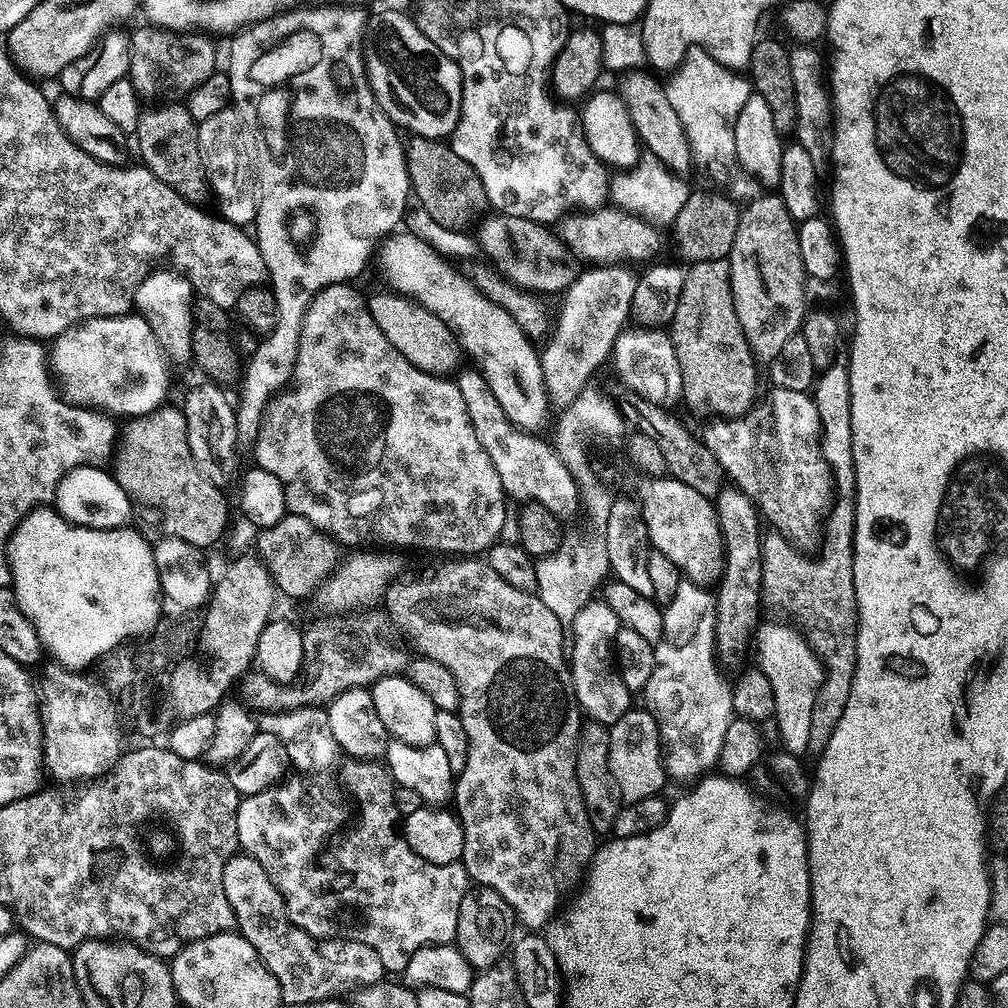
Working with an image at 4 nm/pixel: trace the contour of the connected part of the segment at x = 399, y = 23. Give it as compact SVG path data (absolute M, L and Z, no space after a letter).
M384 12L375 17L366 63L376 100L397 129L434 140L451 137L460 122L464 79L460 67L422 34L411 15Z

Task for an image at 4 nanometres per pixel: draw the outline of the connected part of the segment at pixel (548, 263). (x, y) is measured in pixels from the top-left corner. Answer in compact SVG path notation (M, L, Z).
M491 215L481 222L480 229L474 232L474 236L478 241L479 251L489 256L492 268L510 283L537 294L560 294L576 280L577 261L553 233L551 236L547 232L549 229L545 225L517 216Z

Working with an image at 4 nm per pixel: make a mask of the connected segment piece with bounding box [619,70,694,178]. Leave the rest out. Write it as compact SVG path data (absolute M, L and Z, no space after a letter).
M628 70L620 77L620 96L623 107L628 109L632 119L631 127L634 129L641 145L648 148L653 157L659 160L665 168L675 173L680 178L687 177L688 171L693 171L694 165L690 142L683 130L683 124L679 121L678 113L670 104L667 90L663 83L656 81L657 77L651 71Z

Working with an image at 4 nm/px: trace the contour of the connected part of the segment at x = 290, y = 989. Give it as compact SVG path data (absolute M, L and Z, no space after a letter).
M237 854L230 858L224 871L224 889L236 915L236 928L241 936L247 938L250 946L258 950L262 962L274 974L274 978L278 978L280 998L285 1005L307 1006L310 1002L334 1000L343 997L345 995L343 992L352 994L361 988L368 988L371 984L379 984L385 979L382 958L378 958L378 954L374 954L370 946L353 940L317 940L315 936L294 930L284 905L284 895L268 877L268 871L253 856Z

